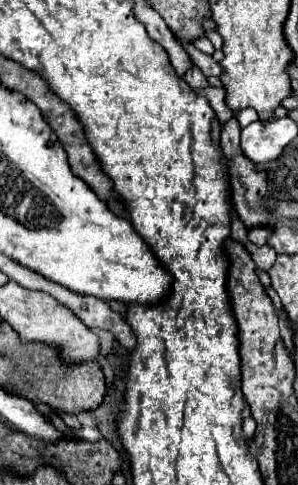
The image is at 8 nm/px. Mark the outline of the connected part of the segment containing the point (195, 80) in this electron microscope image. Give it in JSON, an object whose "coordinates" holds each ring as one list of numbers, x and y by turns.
{"coordinates":[[191,66,187,70,187,74,183,74,183,80,191,86,191,88,207,88,207,78,203,76,203,72,197,66]]}

